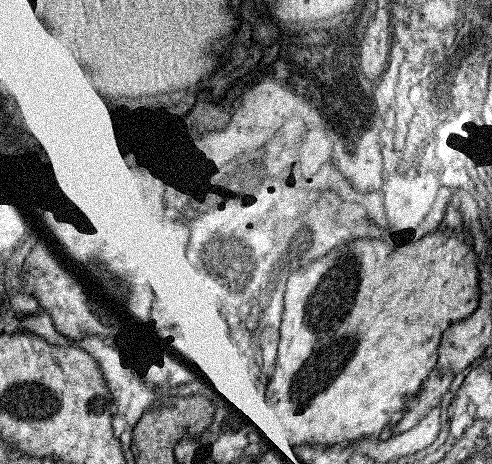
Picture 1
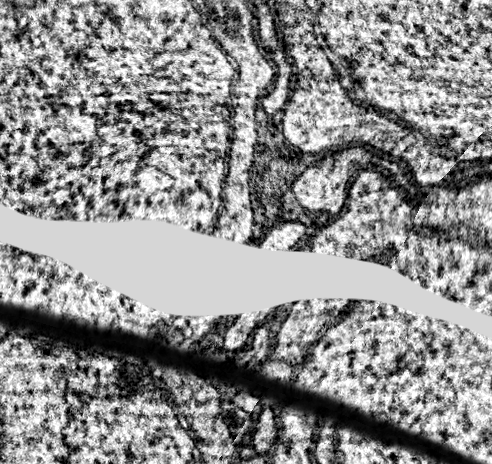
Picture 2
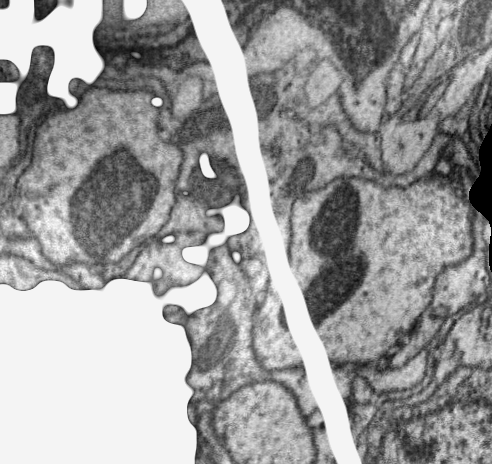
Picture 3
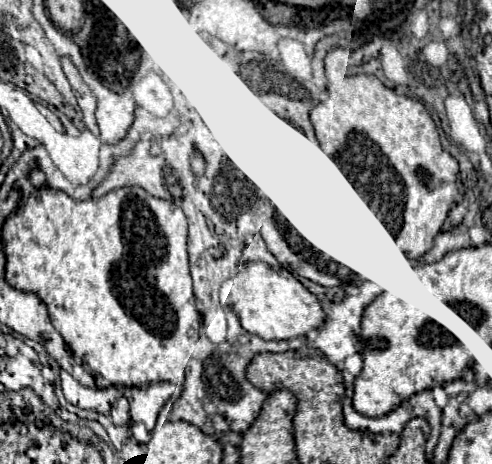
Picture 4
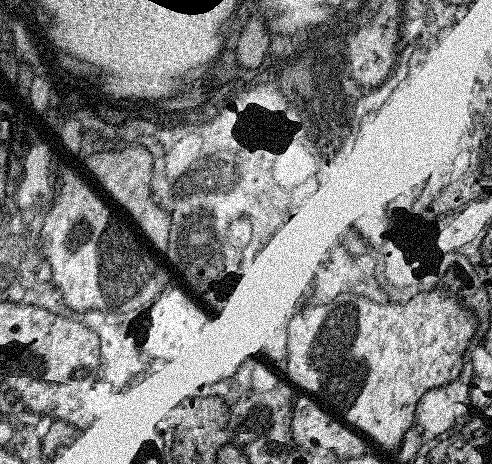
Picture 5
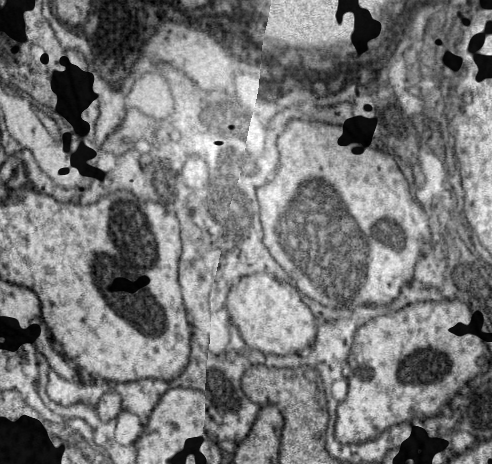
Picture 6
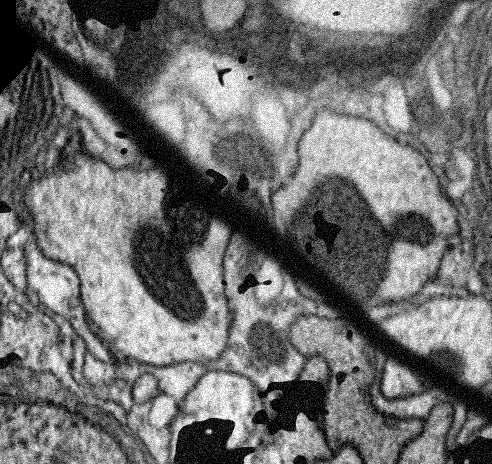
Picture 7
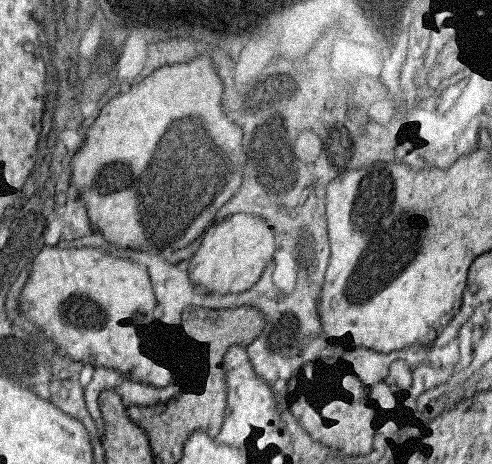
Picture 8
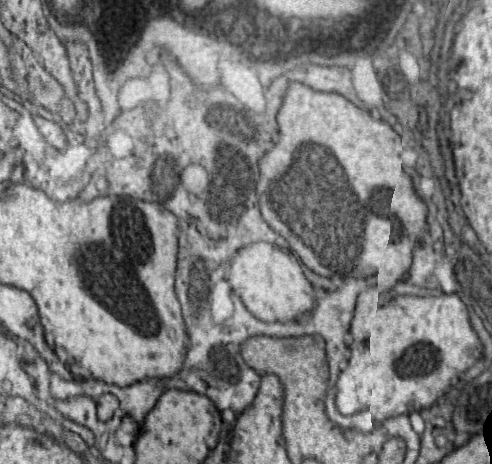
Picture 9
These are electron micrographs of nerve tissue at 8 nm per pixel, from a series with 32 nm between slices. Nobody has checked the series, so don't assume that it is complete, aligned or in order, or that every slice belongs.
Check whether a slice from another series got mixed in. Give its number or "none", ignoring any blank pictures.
2

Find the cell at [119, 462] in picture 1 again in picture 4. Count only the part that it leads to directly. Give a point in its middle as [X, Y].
[421, 334]

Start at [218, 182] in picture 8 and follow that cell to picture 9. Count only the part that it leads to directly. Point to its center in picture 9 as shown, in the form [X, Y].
[343, 191]

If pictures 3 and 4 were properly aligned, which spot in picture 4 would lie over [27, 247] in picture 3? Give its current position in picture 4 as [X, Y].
[449, 240]

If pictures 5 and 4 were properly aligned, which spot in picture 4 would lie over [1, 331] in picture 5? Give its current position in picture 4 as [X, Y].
[481, 278]

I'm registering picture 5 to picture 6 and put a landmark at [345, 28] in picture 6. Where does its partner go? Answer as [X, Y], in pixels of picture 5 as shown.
[100, 51]

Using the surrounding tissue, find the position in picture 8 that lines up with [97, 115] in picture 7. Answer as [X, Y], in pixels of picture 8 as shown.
[463, 116]

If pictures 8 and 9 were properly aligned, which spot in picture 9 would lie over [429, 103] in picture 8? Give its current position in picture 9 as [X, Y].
[72, 138]

